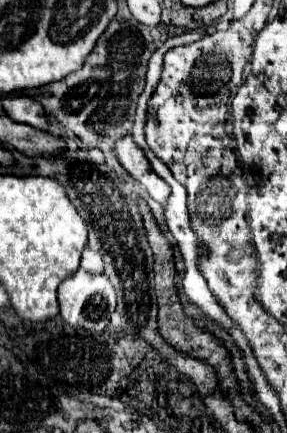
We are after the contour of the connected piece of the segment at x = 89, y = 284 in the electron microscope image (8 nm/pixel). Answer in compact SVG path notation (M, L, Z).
M78 269L74 275L64 279L58 287L58 303L60 303L60 317L70 327L80 327L90 333L102 333L110 323L110 315L116 307L116 293L106 279L106 275L92 275Z

